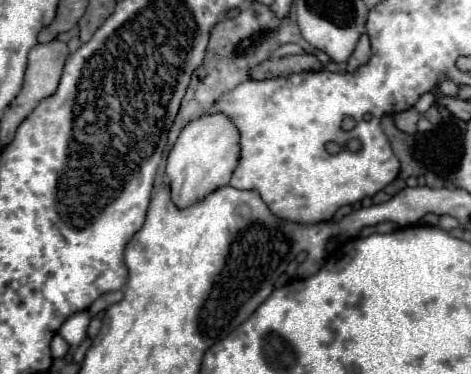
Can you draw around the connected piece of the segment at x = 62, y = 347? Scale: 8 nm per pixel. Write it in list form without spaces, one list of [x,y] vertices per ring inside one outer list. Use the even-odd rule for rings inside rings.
[[[58,334],[54,336],[54,340],[52,340],[52,358],[64,358],[66,354],[68,354],[68,350],[70,350],[70,346],[68,346],[68,342],[66,340],[62,340]]]

